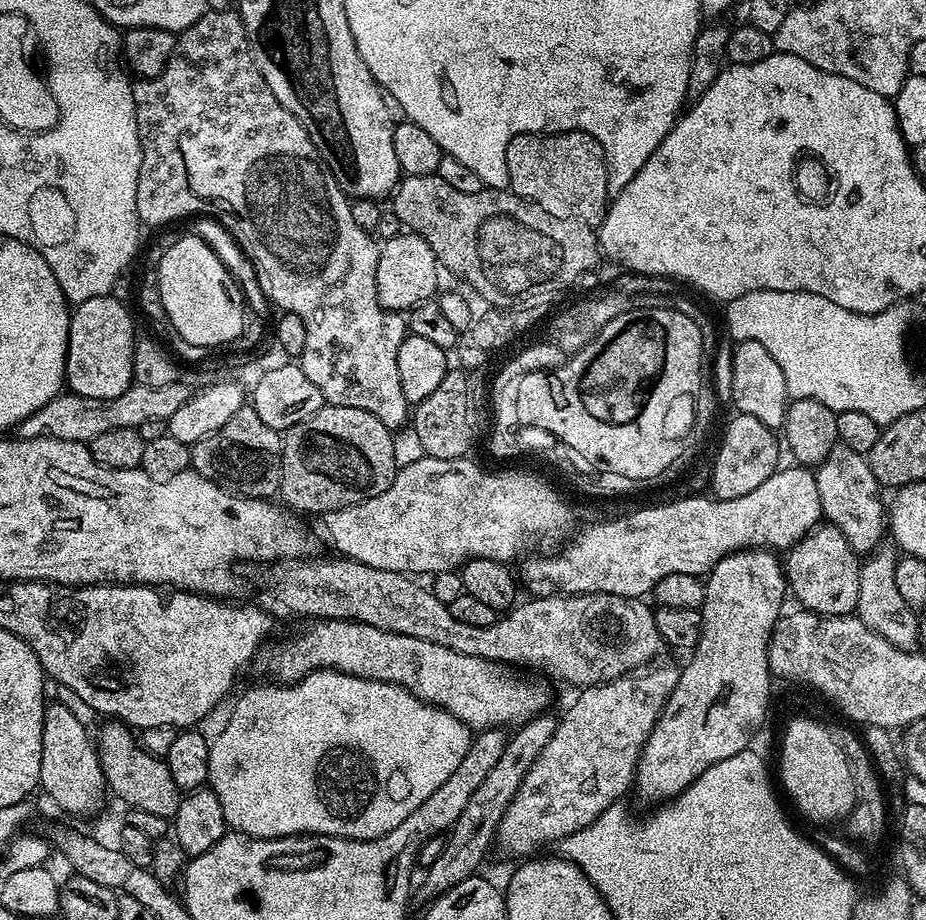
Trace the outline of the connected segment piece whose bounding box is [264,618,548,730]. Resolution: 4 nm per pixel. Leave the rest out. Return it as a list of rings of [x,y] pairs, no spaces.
[[[317,619],[297,636],[284,640],[264,660],[264,668],[280,682],[295,682],[320,668],[333,668],[367,680],[397,684],[412,692],[419,700],[435,704],[454,718],[463,720],[469,729],[519,726],[543,713],[548,704],[548,692],[540,684],[527,684],[507,676],[497,665],[446,650],[422,638],[410,638],[397,632],[383,632],[356,620]]]

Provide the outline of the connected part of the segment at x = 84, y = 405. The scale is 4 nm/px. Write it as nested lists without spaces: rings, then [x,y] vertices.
[[[177,382],[170,386],[142,386],[138,383],[131,384],[118,398],[103,400],[102,398],[86,398],[79,396],[77,392],[65,391],[55,396],[46,406],[42,406],[34,414],[30,414],[18,425],[19,439],[29,440],[30,438],[62,438],[70,442],[83,444],[98,438],[98,434],[106,434],[106,430],[118,428],[140,428],[142,422],[149,418],[158,418],[168,421],[182,406],[189,400],[194,391],[193,385]]]

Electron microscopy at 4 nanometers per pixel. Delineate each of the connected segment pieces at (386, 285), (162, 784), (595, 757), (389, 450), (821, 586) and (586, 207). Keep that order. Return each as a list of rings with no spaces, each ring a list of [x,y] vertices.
[[[401,231],[389,240],[380,244],[378,254],[378,270],[376,271],[376,289],[378,302],[391,312],[407,313],[424,304],[437,295],[436,283],[440,280],[441,269],[434,250],[415,232]]]
[[[108,722],[98,736],[100,765],[104,771],[107,791],[112,792],[128,808],[146,810],[146,814],[158,814],[165,818],[176,815],[182,799],[182,789],[170,778],[167,763],[161,757],[152,756],[143,743],[134,737],[133,729],[119,722]]]
[[[653,663],[629,672],[605,684],[594,684],[583,689],[584,692],[568,708],[568,713],[559,717],[550,742],[538,754],[538,758],[524,775],[520,789],[514,794],[502,822],[496,827],[495,847],[500,847],[508,856],[528,858],[535,848],[548,844],[551,840],[563,842],[575,832],[595,824],[607,808],[621,799],[627,788],[633,785],[636,764],[640,761],[640,751],[660,717],[669,694],[680,677],[680,668],[672,664]]]
[[[333,404],[319,408],[283,433],[279,499],[297,513],[323,514],[390,490],[398,471],[392,436],[393,429],[374,418],[374,414],[366,414],[366,410]]]
[[[824,522],[806,533],[797,544],[787,549],[788,561],[783,561],[782,567],[786,573],[786,584],[796,595],[796,600],[801,609],[814,612],[818,616],[851,616],[858,606],[858,578],[860,577],[861,557],[852,549],[850,542],[842,538],[842,534],[833,524]]]
[[[585,132],[528,133],[516,135],[507,144],[507,176],[509,191],[536,204],[552,217],[589,219],[605,209],[608,195],[608,167],[601,144]]]

